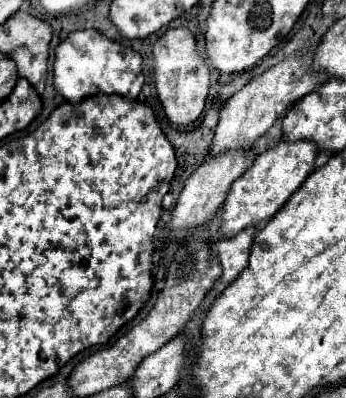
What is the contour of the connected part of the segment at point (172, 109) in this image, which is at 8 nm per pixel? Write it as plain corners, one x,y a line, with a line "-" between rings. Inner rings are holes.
186,27
168,29
152,47
154,57
154,83
158,99
164,107
168,121
176,125
188,125
196,121
206,105
208,85
210,85
210,67
198,55
196,39

